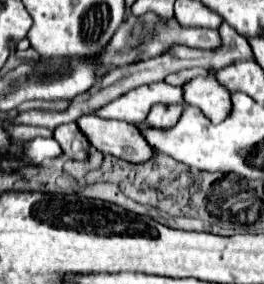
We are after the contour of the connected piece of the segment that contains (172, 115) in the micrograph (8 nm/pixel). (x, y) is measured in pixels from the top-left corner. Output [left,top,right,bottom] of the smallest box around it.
[144,105,182,129]

